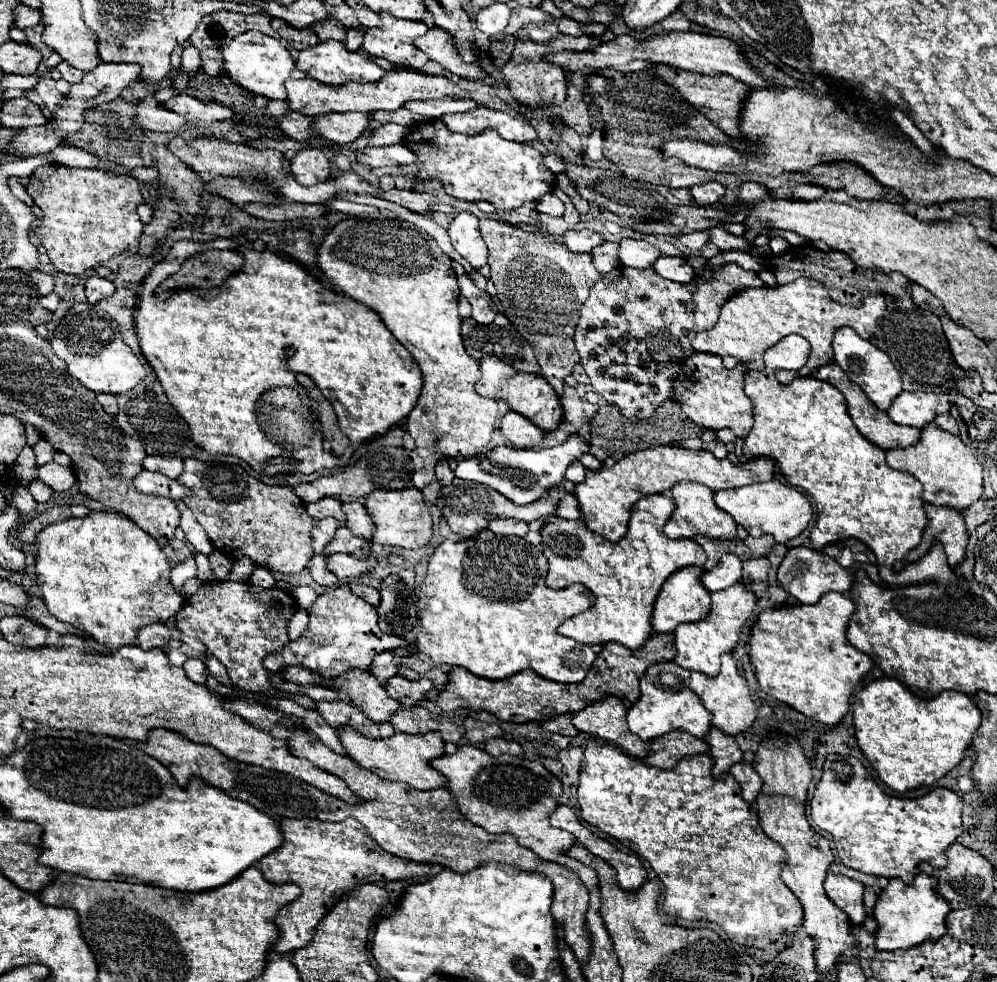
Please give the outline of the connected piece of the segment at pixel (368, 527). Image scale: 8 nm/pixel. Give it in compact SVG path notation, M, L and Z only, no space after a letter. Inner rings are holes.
M344 501L342 509L346 513L346 525L358 537L372 537L376 525L372 525L372 517L368 517L362 501Z

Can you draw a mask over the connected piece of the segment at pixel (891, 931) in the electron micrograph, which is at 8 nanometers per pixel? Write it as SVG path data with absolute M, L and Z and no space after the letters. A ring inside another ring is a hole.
M920 873L914 883L906 885L900 879L890 879L888 887L882 889L874 907L874 919L878 923L876 931L876 949L894 951L894 949L912 949L924 941L936 941L946 933L944 919L950 911L948 901L936 893L936 879Z

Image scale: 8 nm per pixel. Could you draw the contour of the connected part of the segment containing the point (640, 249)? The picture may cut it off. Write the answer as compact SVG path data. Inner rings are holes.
M622 239L620 241L620 253L618 259L626 267L652 267L652 263L660 257L662 253L646 243L646 241L636 241L636 239Z

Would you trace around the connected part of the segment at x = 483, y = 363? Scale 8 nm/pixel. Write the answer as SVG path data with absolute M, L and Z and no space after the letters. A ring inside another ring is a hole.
M484 355L480 359L480 369L482 369L482 377L476 383L478 395L508 401L512 411L522 413L524 417L528 417L532 423L536 423L544 431L552 431L560 425L560 419L562 419L560 399L558 399L556 391L552 389L552 385L546 379L542 379L542 375L516 373L516 369L512 369L508 363L500 361L500 357L496 357L496 355Z

